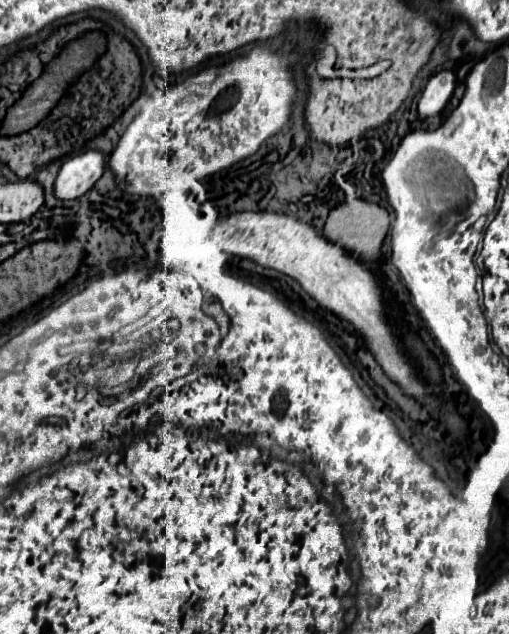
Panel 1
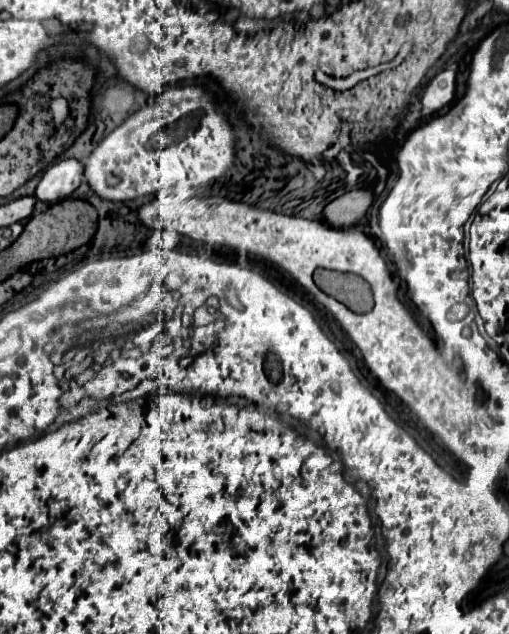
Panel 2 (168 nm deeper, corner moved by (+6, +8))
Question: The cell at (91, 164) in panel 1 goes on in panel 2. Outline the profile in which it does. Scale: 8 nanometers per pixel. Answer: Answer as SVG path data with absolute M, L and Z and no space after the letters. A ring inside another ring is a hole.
M60 159L44 171L34 195L38 201L58 203L68 199L78 189L80 183L82 183L82 163L76 159Z

